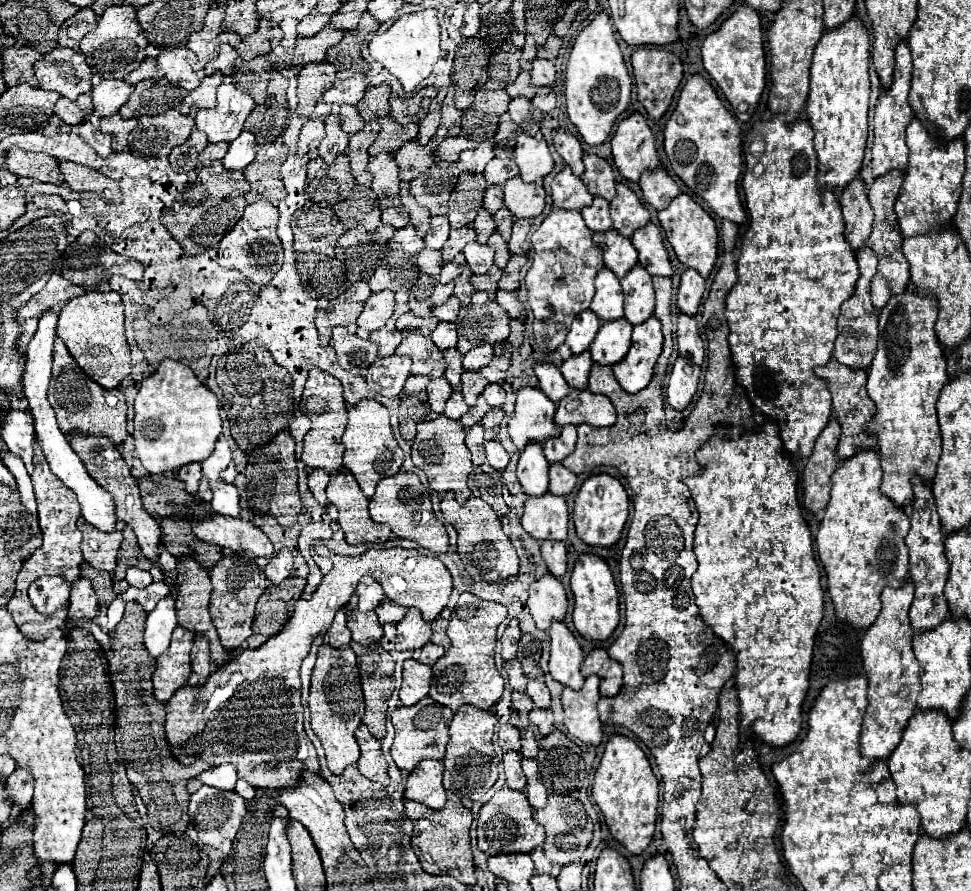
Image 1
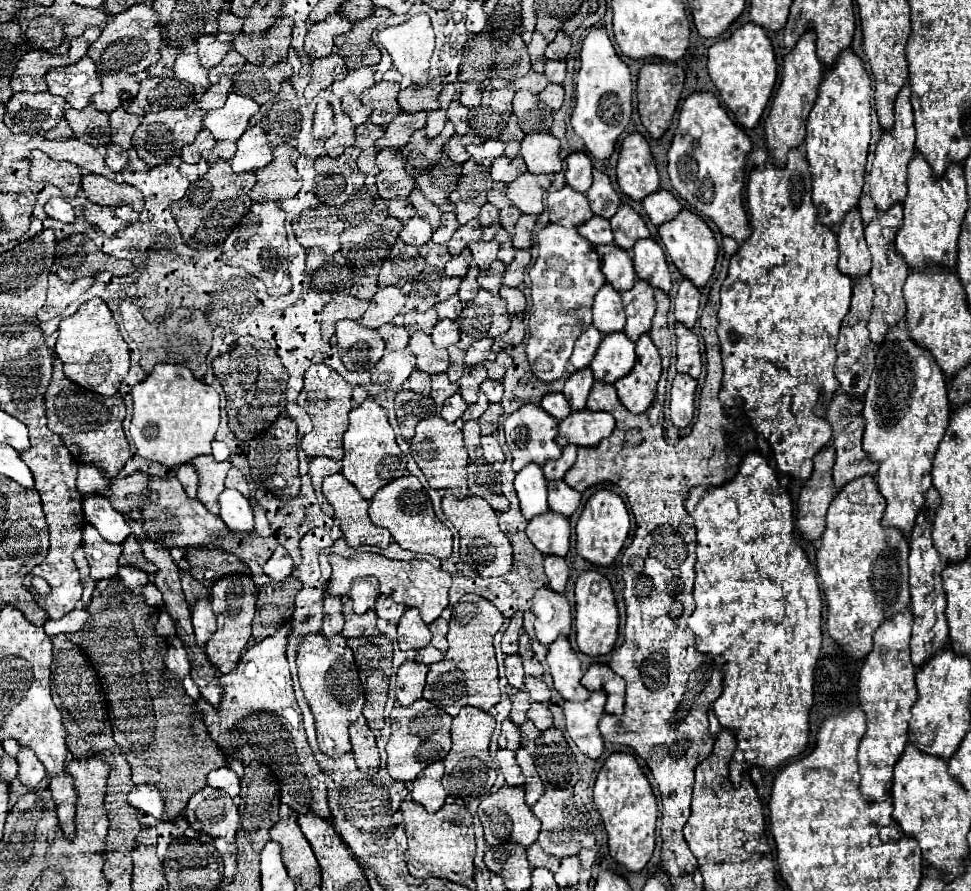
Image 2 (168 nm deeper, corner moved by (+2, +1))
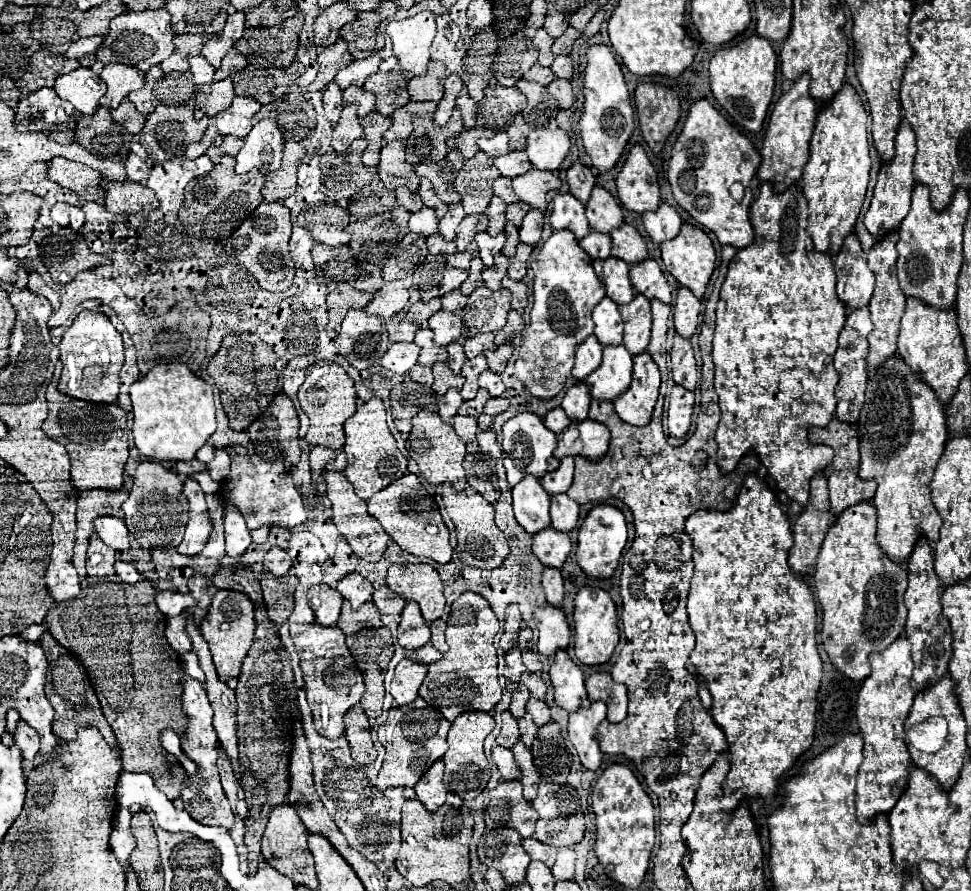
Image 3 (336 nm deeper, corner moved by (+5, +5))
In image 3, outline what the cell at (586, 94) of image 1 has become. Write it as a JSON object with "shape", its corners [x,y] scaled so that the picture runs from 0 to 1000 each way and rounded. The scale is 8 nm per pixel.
{"shape":[[[611,51],[605,57],[602,102],[600,104],[602,104],[602,122],[600,122],[600,129],[596,136],[600,165],[609,178],[609,185],[615,192],[623,194],[623,192],[629,192],[637,183],[637,178],[650,156],[652,143],[654,143],[648,100],[644,95],[637,71],[633,68],[633,64],[625,51]]]}

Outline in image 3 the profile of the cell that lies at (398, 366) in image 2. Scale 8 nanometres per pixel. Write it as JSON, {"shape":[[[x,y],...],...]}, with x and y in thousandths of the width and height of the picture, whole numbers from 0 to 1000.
{"shape":[[[405,385],[401,394],[394,398],[392,410],[405,419],[419,419],[432,401],[432,389],[427,385]]]}

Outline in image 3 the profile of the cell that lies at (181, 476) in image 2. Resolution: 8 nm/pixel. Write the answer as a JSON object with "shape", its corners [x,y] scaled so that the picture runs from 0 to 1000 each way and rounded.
{"shape":[[[191,538],[188,556],[195,562],[195,589],[191,594],[191,605],[182,614],[182,621],[186,623],[203,623],[211,614],[215,598],[219,594],[215,571],[211,565],[211,553],[205,547],[201,538]]]}

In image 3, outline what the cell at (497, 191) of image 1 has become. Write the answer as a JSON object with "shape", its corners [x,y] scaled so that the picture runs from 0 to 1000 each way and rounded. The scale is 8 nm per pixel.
{"shape":[[[514,199],[510,203],[510,219],[514,219],[520,228],[532,228],[535,226],[535,221],[528,217],[524,199]]]}

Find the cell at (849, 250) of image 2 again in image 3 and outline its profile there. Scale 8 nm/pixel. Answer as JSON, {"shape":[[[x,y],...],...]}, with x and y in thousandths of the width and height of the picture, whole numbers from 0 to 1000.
{"shape":[[[876,262],[866,282],[860,286],[860,309],[862,309],[862,333],[868,338],[872,349],[893,345],[897,338],[901,313],[893,300],[893,291],[887,282],[887,273]]]}

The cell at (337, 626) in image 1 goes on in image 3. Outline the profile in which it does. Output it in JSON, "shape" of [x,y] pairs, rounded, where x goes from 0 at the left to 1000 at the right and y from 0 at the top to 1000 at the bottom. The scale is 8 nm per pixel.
{"shape":[[[324,657],[318,661],[316,672],[320,677],[320,684],[324,686],[329,701],[345,701],[349,695],[353,668],[339,657]]]}

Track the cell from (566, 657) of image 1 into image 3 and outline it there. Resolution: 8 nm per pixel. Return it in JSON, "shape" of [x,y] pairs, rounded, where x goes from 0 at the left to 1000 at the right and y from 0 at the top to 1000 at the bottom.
{"shape":[[[574,731],[567,742],[567,769],[572,773],[572,789],[590,800],[600,793],[607,793],[609,787],[605,785],[602,762],[598,751],[588,742],[584,731]]]}

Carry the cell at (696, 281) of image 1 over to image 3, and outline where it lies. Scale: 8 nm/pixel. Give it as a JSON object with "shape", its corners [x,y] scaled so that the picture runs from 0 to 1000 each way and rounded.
{"shape":[[[701,322],[695,336],[695,351],[693,351],[695,371],[701,378],[712,380],[714,374],[718,371],[720,354],[722,354],[722,338],[710,324]]]}

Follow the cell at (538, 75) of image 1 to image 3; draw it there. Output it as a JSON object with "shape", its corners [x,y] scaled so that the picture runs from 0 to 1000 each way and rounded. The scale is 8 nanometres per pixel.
{"shape":[[[574,62],[567,77],[570,77],[572,86],[580,86],[580,89],[590,86],[590,68],[588,68],[586,62]]]}

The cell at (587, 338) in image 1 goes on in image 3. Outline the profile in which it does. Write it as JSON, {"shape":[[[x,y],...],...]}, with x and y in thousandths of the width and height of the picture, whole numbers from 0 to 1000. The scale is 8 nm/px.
{"shape":[[[609,376],[605,383],[600,383],[594,389],[592,412],[590,412],[590,419],[588,419],[590,425],[602,428],[602,423],[619,410],[619,401],[621,401],[621,387],[613,380],[613,376]]]}

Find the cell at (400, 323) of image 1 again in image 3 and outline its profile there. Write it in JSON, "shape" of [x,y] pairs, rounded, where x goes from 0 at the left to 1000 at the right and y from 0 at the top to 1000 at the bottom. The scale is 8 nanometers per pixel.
{"shape":[[[446,336],[446,338],[442,338],[442,340],[432,338],[432,340],[427,340],[427,342],[421,345],[419,356],[421,356],[423,360],[427,360],[429,365],[434,365],[434,363],[438,363],[446,351],[450,351],[452,347],[454,347],[454,338],[452,338],[452,336]]]}

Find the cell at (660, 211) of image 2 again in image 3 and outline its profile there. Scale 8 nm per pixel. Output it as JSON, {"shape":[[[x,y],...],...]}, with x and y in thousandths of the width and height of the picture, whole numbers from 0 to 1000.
{"shape":[[[681,228],[677,237],[670,237],[670,239],[662,241],[662,253],[664,253],[668,266],[677,275],[681,275],[687,268],[695,268],[695,264],[699,264],[701,250],[703,248],[701,248],[699,239],[687,228]]]}

